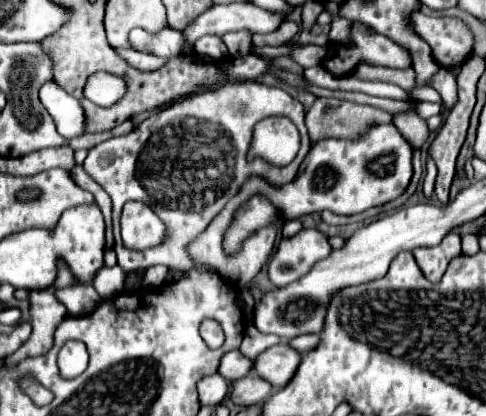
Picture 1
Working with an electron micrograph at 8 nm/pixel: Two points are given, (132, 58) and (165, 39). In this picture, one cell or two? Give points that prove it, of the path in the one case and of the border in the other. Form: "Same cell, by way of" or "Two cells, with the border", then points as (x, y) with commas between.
Two cells, with the border (131, 47), (139, 53), (145, 53), (145, 55), (154, 55), (160, 58), (170, 58)

